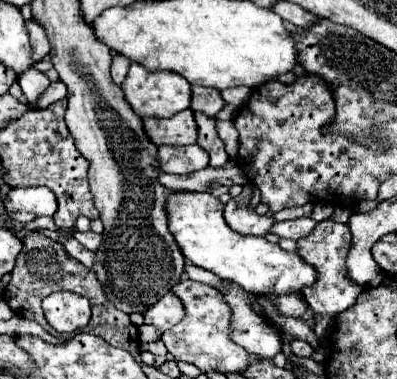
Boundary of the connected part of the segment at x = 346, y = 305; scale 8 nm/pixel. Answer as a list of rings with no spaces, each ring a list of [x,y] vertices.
[[[328,219],[328,221],[318,223],[316,233],[312,233],[312,237],[298,239],[300,257],[304,257],[310,265],[316,265],[316,269],[320,271],[320,281],[316,281],[316,285],[312,285],[312,289],[304,289],[304,293],[302,293],[312,315],[338,317],[340,313],[344,313],[346,309],[350,309],[356,303],[356,297],[362,291],[362,289],[356,289],[356,285],[352,285],[352,281],[348,281],[348,277],[344,273],[344,257],[348,255],[350,237],[352,235],[350,235],[348,225]]]

